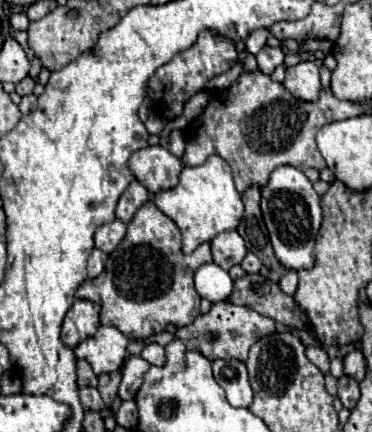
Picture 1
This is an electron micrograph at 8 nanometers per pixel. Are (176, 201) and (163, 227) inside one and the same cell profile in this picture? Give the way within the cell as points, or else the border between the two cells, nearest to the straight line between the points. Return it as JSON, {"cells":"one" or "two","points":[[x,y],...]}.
{"cells":"two","points":[[151,200],[165,216],[171,218],[179,227],[182,234],[182,251],[185,254],[194,252],[203,242],[210,242]]}

